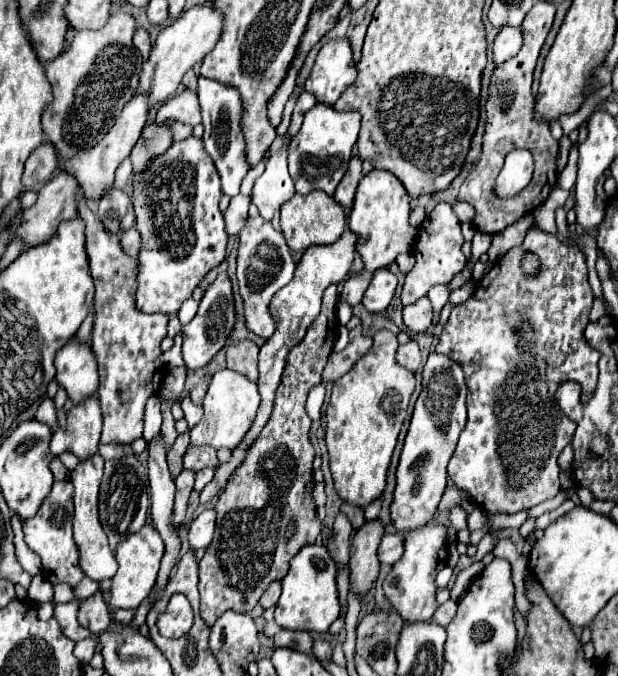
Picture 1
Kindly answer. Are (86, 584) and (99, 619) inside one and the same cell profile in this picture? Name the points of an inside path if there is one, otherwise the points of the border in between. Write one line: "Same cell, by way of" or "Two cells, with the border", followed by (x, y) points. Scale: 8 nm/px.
Two cells, with the border (80, 602), (82, 602), (84, 599), (87, 599), (88, 597), (91, 597), (92, 595), (94, 595), (94, 593), (99, 592)

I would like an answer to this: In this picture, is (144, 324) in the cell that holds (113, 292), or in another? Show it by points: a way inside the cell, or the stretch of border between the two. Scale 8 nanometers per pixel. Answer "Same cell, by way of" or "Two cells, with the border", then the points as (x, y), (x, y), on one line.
Same cell, by way of (127, 309)

